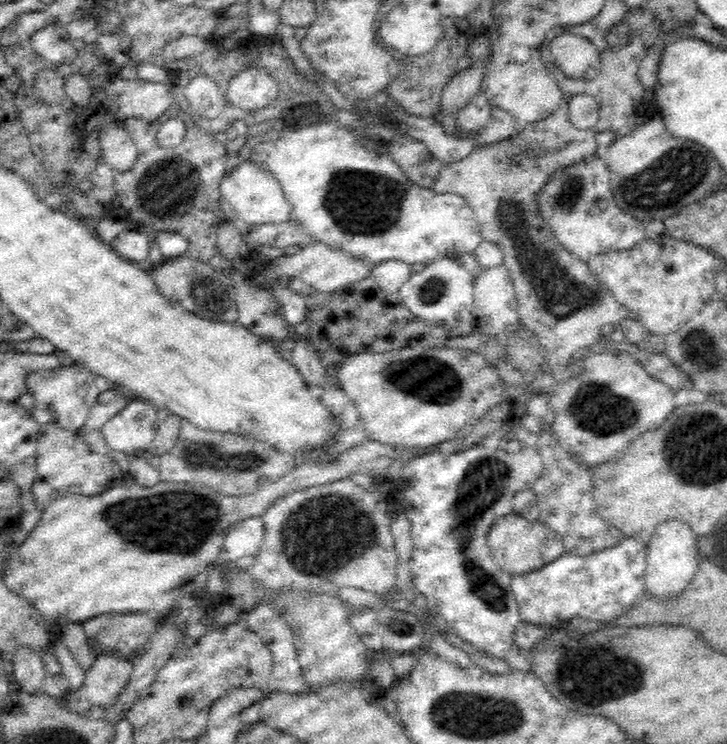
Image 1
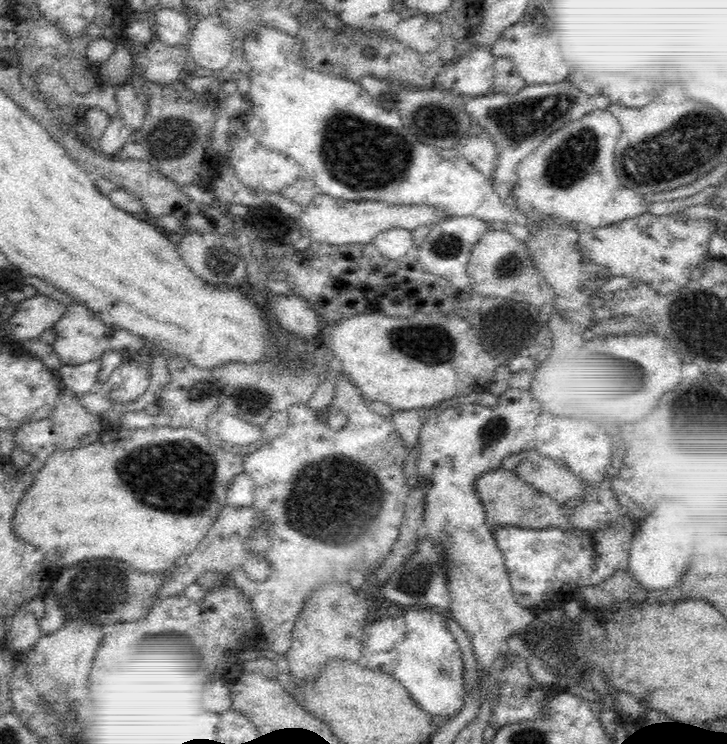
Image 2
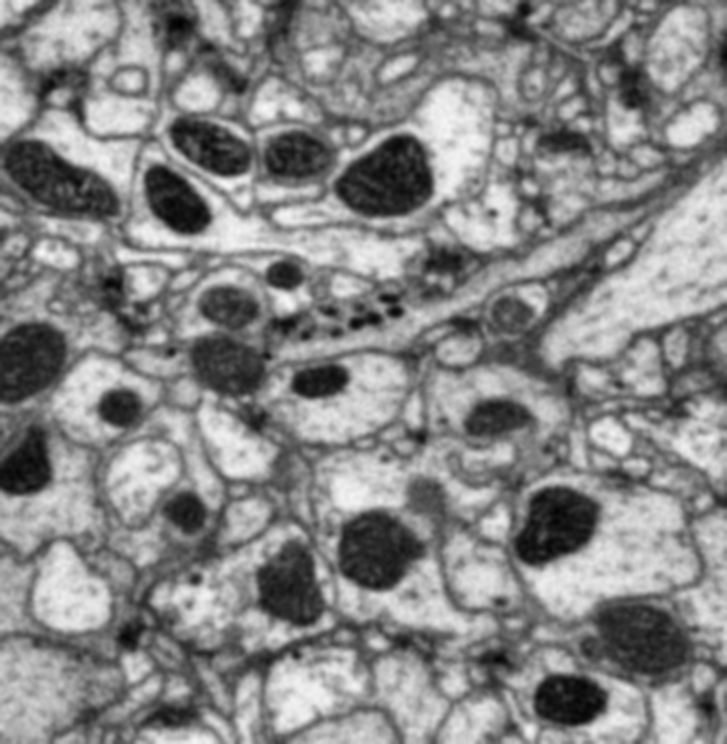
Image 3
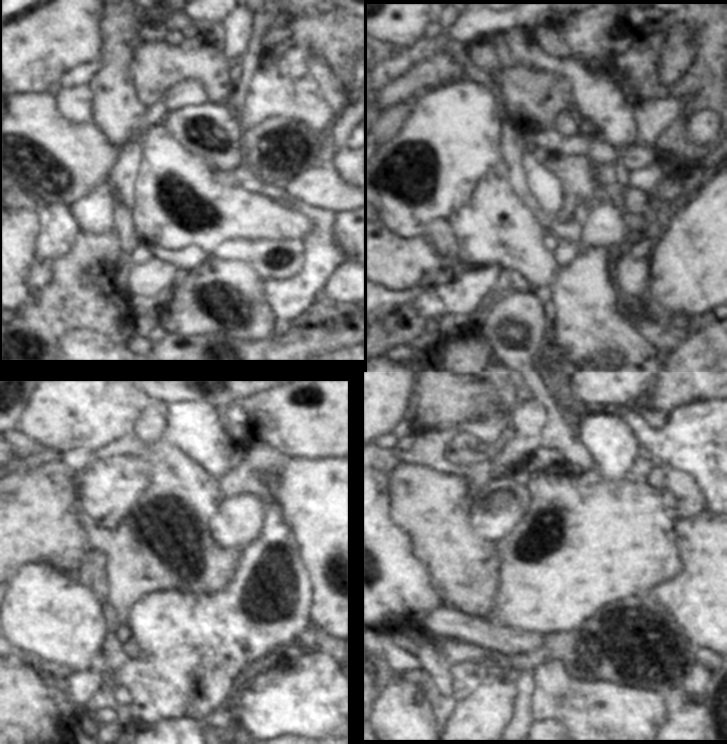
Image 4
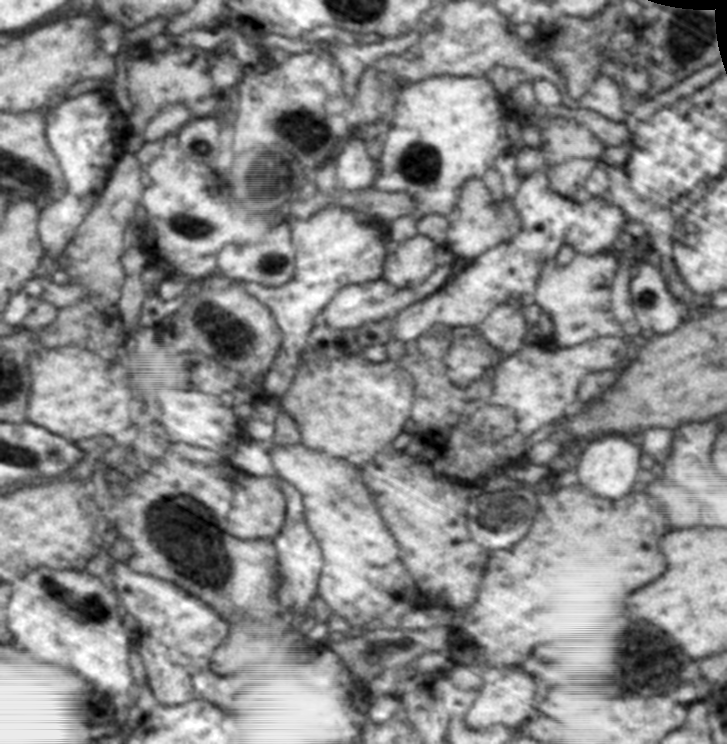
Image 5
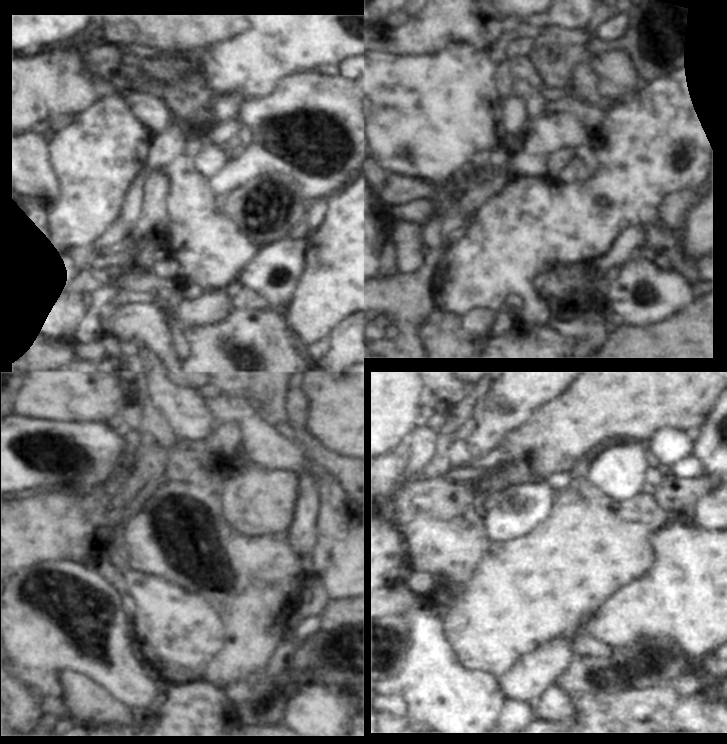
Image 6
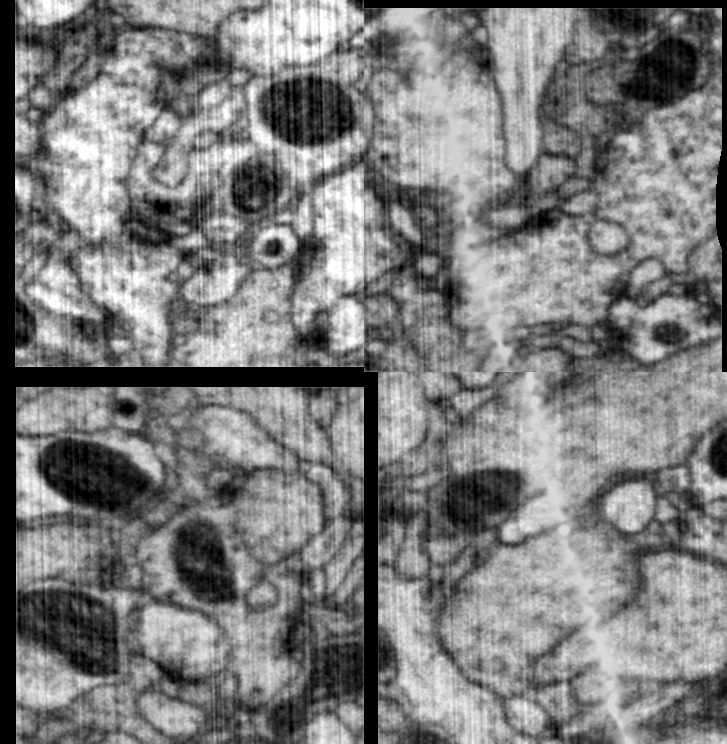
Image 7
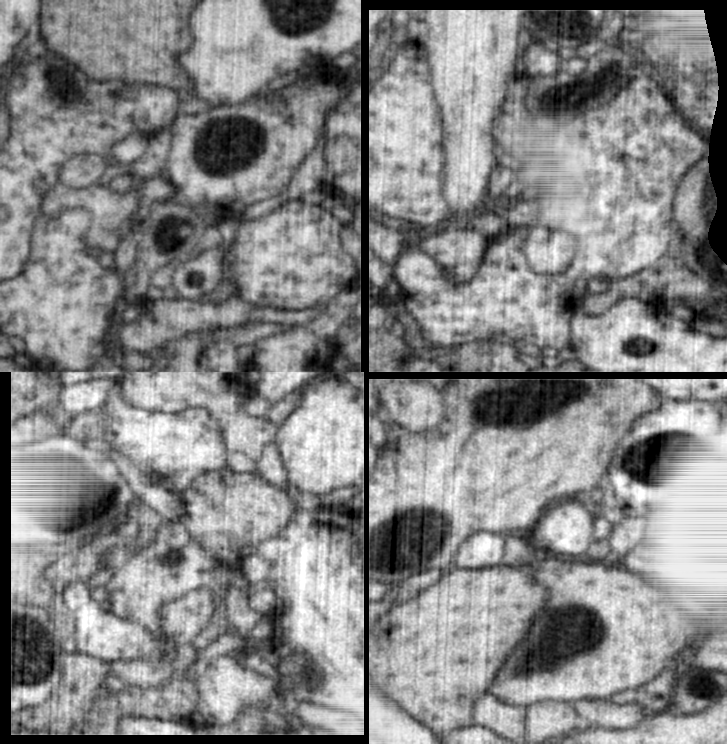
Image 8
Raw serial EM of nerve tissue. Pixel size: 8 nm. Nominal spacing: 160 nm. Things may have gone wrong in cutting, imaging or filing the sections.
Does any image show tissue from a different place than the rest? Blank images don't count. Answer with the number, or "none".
none

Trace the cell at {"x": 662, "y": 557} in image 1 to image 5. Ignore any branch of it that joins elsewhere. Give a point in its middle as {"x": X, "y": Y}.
{"x": 69, "y": 618}

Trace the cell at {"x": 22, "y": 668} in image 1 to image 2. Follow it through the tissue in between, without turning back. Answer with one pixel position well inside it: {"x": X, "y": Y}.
{"x": 23, "y": 631}

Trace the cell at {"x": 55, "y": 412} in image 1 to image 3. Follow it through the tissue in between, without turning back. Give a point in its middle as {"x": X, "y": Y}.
{"x": 637, "y": 374}

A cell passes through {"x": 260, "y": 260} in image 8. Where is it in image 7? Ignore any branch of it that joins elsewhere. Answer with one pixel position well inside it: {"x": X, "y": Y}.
{"x": 362, "y": 225}

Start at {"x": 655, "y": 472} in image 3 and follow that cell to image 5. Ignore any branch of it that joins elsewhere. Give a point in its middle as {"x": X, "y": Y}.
{"x": 682, "y": 510}

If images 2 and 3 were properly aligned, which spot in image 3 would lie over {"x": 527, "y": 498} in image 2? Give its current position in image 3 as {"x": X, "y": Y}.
{"x": 207, "y": 527}

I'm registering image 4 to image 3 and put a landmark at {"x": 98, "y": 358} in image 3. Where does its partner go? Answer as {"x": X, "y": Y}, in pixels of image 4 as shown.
{"x": 99, "y": 346}

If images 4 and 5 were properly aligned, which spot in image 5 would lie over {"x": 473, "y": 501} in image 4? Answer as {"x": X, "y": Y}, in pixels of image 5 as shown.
{"x": 474, "y": 505}

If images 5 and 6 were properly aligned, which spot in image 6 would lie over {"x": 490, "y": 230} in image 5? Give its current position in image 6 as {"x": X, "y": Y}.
{"x": 475, "y": 216}

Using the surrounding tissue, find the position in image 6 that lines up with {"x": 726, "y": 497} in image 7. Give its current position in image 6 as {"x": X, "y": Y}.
{"x": 717, "y": 477}

